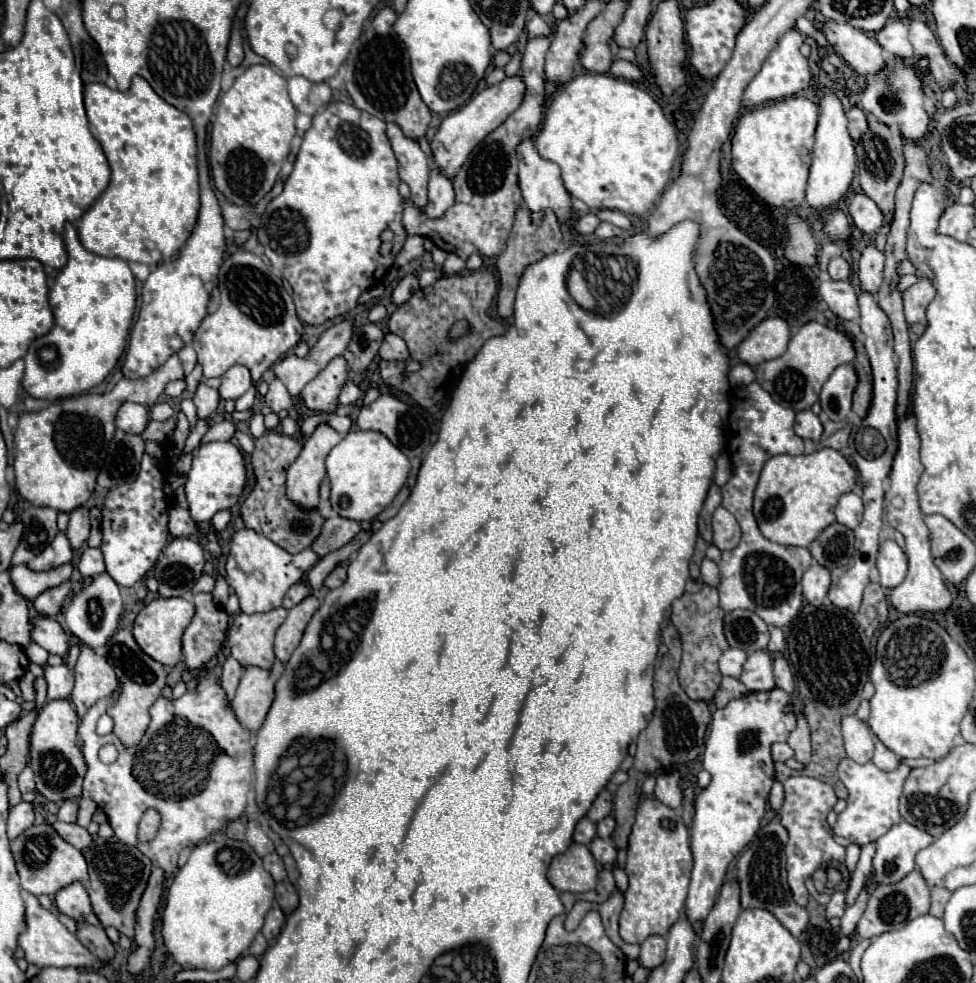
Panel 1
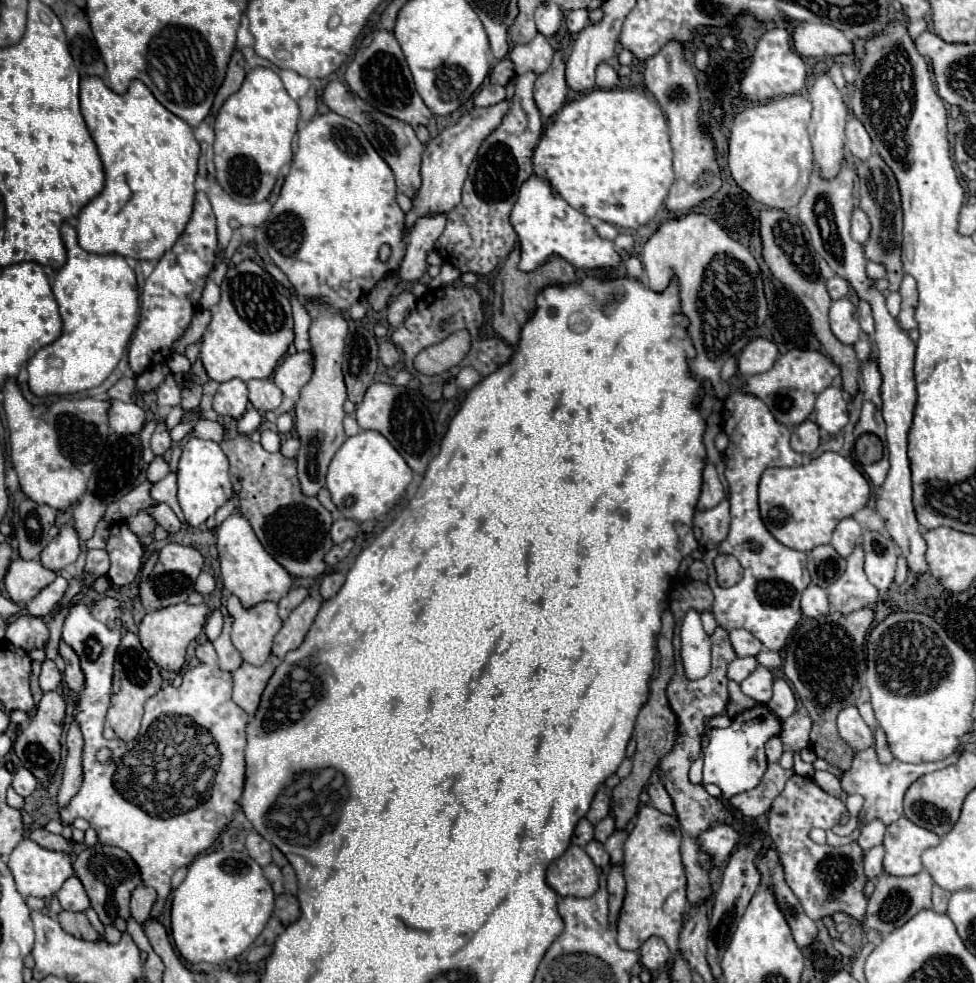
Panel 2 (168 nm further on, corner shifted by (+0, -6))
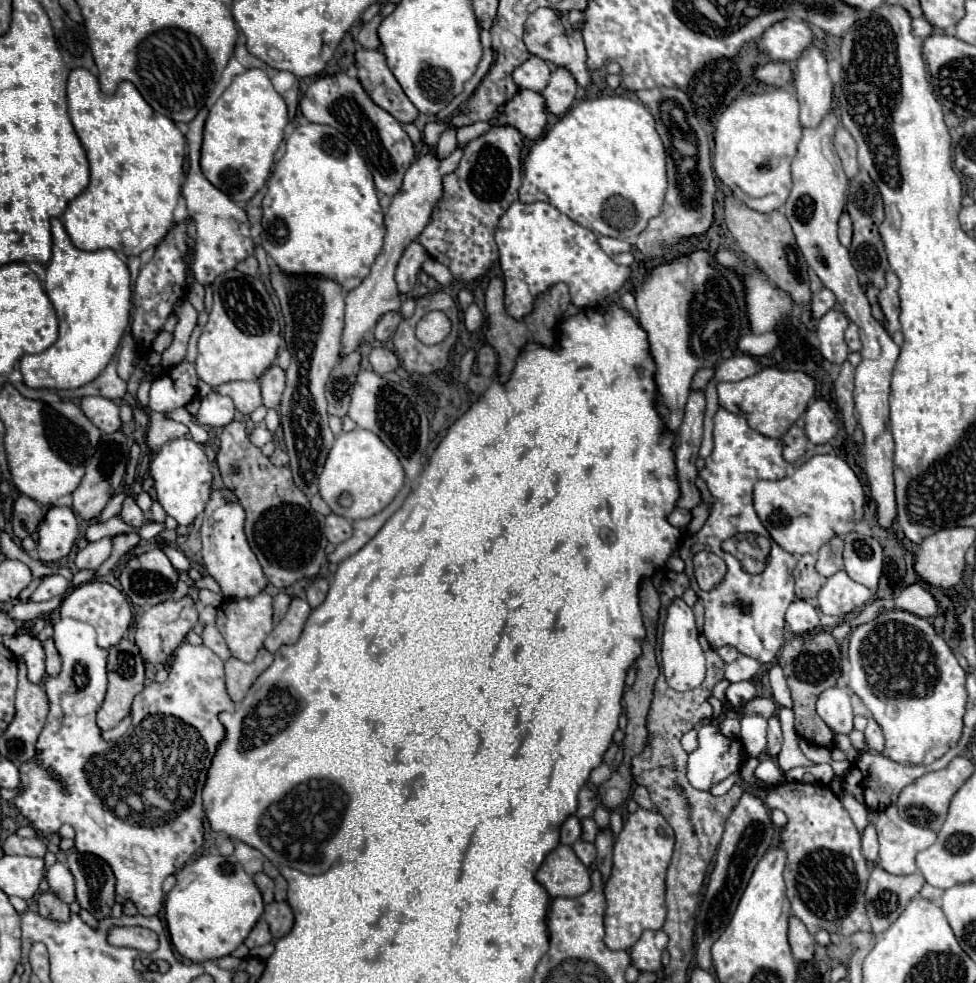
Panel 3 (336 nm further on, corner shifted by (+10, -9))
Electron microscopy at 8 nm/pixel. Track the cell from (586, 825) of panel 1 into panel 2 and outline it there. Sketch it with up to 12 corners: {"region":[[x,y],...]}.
{"region":[[581,819],[571,843],[585,847],[593,839],[593,825]]}

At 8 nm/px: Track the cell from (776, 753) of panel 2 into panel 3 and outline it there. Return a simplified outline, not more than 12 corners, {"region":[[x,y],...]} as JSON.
{"region":[[743,716],[741,738],[749,756],[767,748],[767,720]]}

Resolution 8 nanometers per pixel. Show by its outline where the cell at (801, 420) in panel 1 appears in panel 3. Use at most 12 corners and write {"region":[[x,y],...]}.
{"region":[[801,428],[785,434],[783,458],[795,462],[805,454],[807,436]]}

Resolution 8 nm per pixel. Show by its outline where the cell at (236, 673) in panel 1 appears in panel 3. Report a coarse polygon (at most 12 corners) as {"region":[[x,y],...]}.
{"region":[[199,614],[205,626],[203,644],[221,660],[229,660],[223,636],[215,628],[215,614]]}

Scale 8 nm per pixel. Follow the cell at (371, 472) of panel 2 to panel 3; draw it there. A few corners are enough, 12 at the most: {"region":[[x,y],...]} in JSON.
{"region":[[377,434],[335,440],[319,476],[333,514],[381,512],[405,472]]}

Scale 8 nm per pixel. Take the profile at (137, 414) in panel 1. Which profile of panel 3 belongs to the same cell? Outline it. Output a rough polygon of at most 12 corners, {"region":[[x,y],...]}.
{"region":[[103,396],[83,398],[85,416],[101,432],[121,428],[119,406]]}

